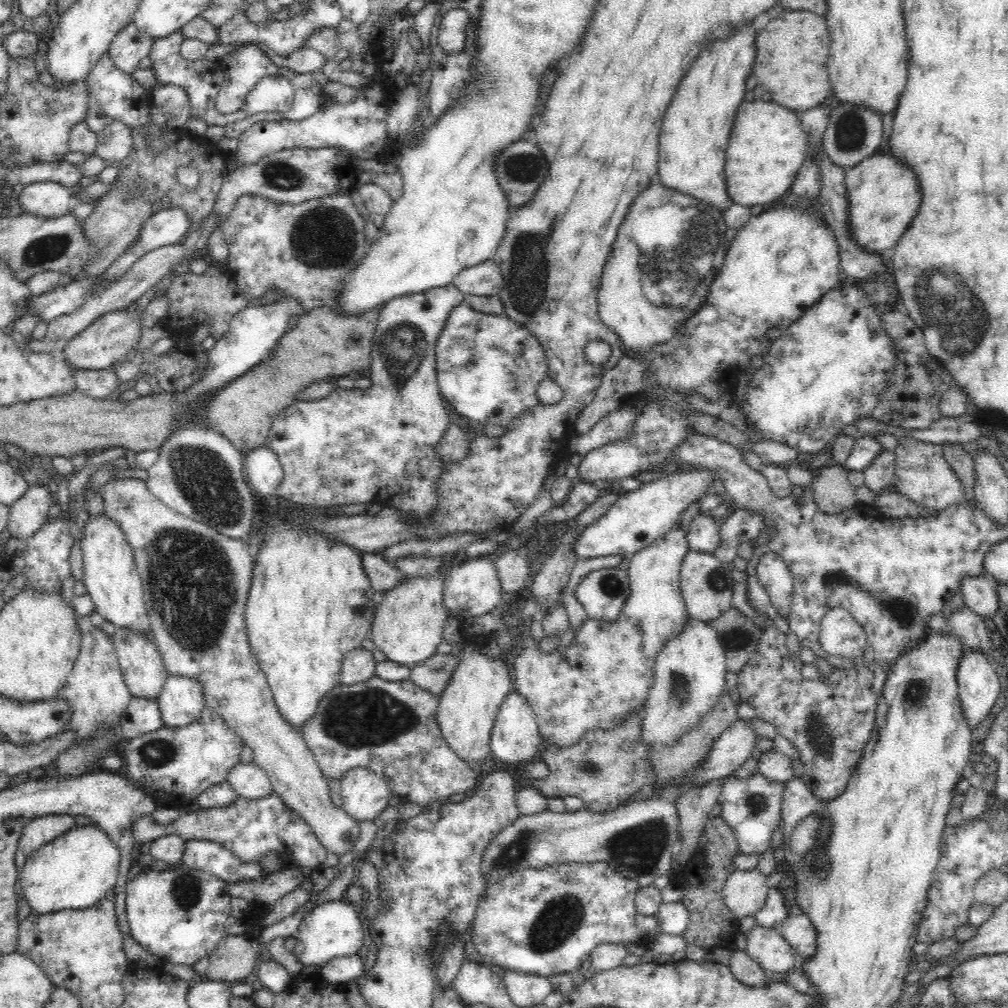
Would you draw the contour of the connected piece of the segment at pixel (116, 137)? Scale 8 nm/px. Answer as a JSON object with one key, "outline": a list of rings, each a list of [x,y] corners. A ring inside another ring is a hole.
{"outline":[[[111,122],[102,131],[97,132],[98,157],[110,166],[124,161],[130,154],[133,141],[131,128],[122,122]]]}

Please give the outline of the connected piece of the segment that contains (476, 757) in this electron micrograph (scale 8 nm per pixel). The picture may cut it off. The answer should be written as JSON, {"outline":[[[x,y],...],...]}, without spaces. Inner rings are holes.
{"outline":[[[464,647],[462,656],[448,686],[439,696],[440,706],[436,720],[446,744],[460,759],[470,764],[485,764],[491,756],[490,737],[500,706],[504,698],[513,690],[514,682],[510,672],[511,656],[501,656],[494,660],[482,654],[479,648]]]}

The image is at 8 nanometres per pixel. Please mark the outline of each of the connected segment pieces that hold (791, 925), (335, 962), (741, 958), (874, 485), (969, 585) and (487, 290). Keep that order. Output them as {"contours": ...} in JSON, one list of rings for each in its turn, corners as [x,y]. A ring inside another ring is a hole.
{"contours":[[[[804,913],[790,916],[778,927],[780,934],[795,952],[795,962],[799,965],[814,954],[816,929]]],[[[358,952],[350,956],[338,956],[322,964],[318,973],[326,982],[332,984],[349,983],[364,973],[364,960]]],[[[732,947],[732,954],[729,961],[729,969],[743,985],[748,985],[750,988],[758,988],[768,986],[773,981],[766,975],[763,968],[750,956],[742,950]]],[[[884,449],[868,468],[864,468],[863,475],[864,485],[876,494],[892,487],[895,475],[895,452]]],[[[964,576],[958,594],[962,595],[966,607],[991,623],[998,611],[999,601],[995,592],[995,582],[992,582],[990,577]]],[[[491,259],[460,271],[453,280],[454,286],[464,295],[498,295],[504,284],[500,267]]]]}

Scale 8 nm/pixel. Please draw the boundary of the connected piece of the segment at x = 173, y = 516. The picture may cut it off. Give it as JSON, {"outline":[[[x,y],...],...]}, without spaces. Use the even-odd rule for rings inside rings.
{"outline":[[[127,474],[120,476],[119,478],[113,477],[111,481],[99,488],[98,495],[102,496],[104,500],[105,507],[103,513],[108,516],[108,518],[111,518],[114,522],[118,523],[118,526],[126,535],[126,538],[134,551],[137,570],[141,577],[141,584],[144,590],[143,600],[145,601],[146,615],[148,615],[151,625],[151,635],[157,644],[157,649],[160,651],[168,674],[174,676],[189,676],[201,684],[201,687],[204,690],[204,703],[206,703],[206,707],[215,710],[220,714],[226,721],[226,724],[242,739],[243,744],[252,749],[253,762],[266,772],[268,778],[271,780],[273,790],[280,795],[280,798],[288,808],[292,809],[296,814],[299,814],[300,817],[308,823],[311,832],[316,836],[316,839],[322,843],[322,847],[326,849],[327,853],[332,852],[334,855],[338,855],[339,858],[344,854],[352,852],[354,844],[358,842],[358,838],[361,834],[358,821],[352,818],[342,807],[336,806],[332,802],[328,781],[326,780],[324,773],[320,770],[319,764],[316,762],[312,751],[306,746],[303,734],[298,731],[298,729],[292,727],[288,721],[282,719],[282,715],[278,713],[264,672],[260,671],[260,665],[258,665],[258,661],[256,661],[256,657],[250,648],[245,624],[245,610],[250,588],[252,586],[252,576],[254,574],[256,560],[252,557],[252,554],[250,554],[248,543],[246,543],[245,539],[233,539],[229,536],[220,534],[220,532],[216,532],[212,527],[192,520],[191,518],[168,508],[168,506],[160,502],[156,496],[148,490],[147,482],[138,478],[132,478]]]}

